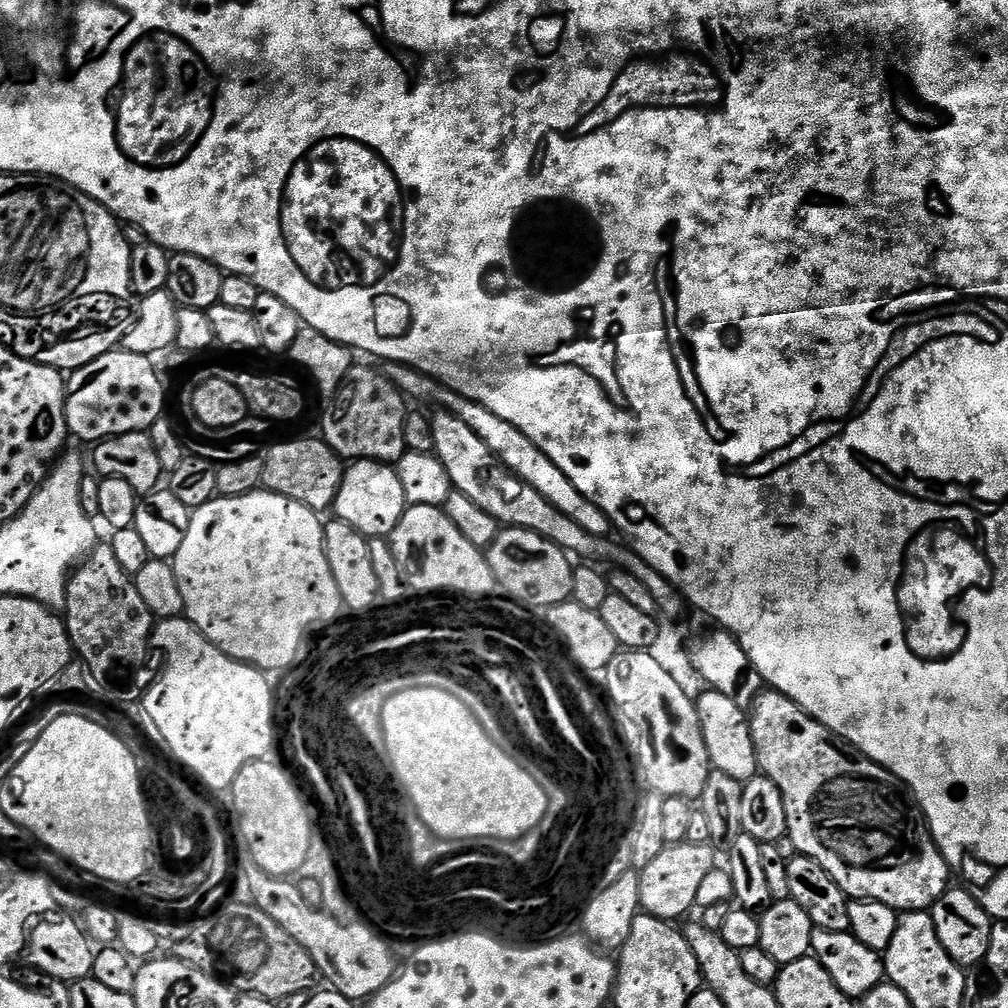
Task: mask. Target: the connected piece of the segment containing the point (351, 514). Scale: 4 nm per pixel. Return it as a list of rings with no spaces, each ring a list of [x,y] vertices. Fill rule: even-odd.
[[[354,460],[345,467],[344,477],[338,486],[334,505],[335,519],[350,522],[369,538],[388,538],[398,526],[405,508],[409,507],[398,474],[391,463],[379,460]]]

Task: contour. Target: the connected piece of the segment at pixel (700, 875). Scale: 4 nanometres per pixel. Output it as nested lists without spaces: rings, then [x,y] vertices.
[[[684,840],[680,844],[666,844],[658,858],[639,871],[641,909],[647,915],[656,916],[659,920],[669,922],[679,921],[679,916],[684,916],[688,911],[696,908],[698,889],[706,874],[710,874],[717,867],[717,849],[711,843],[695,844]]]

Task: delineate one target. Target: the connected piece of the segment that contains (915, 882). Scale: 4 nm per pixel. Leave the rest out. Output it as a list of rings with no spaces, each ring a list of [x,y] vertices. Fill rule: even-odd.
[[[765,690],[756,698],[756,703],[750,709],[750,719],[752,721],[752,737],[754,738],[754,750],[760,763],[759,771],[778,786],[782,794],[782,802],[786,806],[786,826],[788,827],[788,836],[794,840],[794,846],[797,853],[806,858],[814,858],[834,882],[852,900],[877,900],[886,906],[895,908],[897,913],[922,912],[931,909],[938,898],[948,891],[950,887],[950,869],[947,862],[944,861],[944,855],[938,850],[938,846],[932,837],[932,831],[928,829],[928,823],[924,821],[924,813],[921,812],[919,804],[915,799],[910,798],[903,784],[896,779],[893,772],[888,772],[880,764],[875,764],[869,756],[863,756],[857,748],[844,743],[839,736],[835,736],[826,726],[822,726],[810,714],[806,714],[793,700],[786,698],[781,692],[775,690]]]

